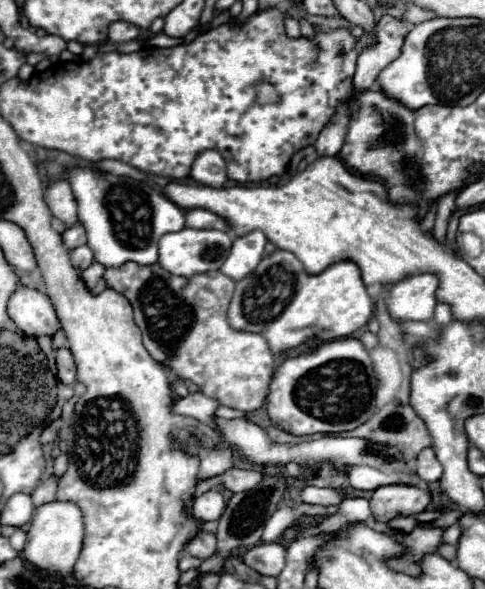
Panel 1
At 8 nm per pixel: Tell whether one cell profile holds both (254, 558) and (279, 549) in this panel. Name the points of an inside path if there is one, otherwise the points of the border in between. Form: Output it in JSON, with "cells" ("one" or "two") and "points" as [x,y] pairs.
{"cells":"one","points":[[266,550]]}

